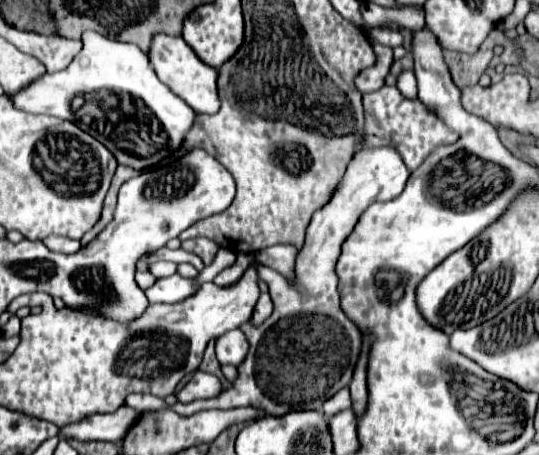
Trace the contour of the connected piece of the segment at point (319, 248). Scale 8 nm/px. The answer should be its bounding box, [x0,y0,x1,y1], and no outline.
[126,148,408,416]

